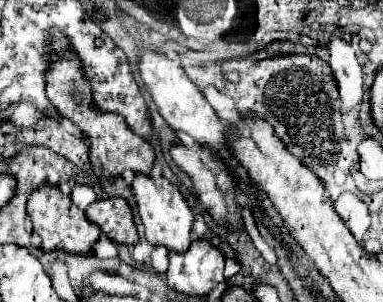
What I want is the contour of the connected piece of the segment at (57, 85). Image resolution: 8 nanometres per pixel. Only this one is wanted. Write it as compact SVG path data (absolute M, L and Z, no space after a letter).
M58 31L52 33L52 53L64 53L64 61L52 63L52 67L46 71L46 95L52 101L52 105L58 109L58 113L72 123L76 123L84 135L90 139L90 163L98 177L102 179L116 179L124 171L134 171L142 175L150 175L154 167L154 149L148 141L134 135L132 129L126 125L124 117L118 113L100 113L92 105L90 85L84 79L82 65L66 49L66 37Z

